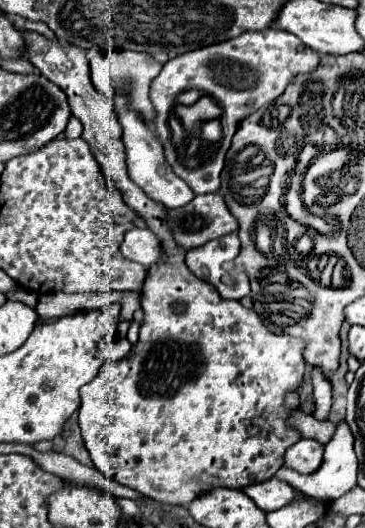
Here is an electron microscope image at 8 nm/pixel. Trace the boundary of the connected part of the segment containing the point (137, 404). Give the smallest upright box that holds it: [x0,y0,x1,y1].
[19,29,305,505]

